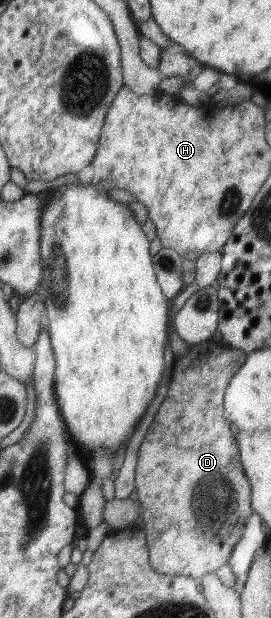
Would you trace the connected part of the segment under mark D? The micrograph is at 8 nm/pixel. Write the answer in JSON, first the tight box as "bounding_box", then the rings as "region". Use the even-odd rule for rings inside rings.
{"bounding_box":[134,341,254,579],"region":[[[220,341],[191,345],[190,350],[174,362],[168,394],[138,450],[134,491],[142,509],[151,565],[160,574],[199,579],[225,569],[240,542],[248,516],[254,513],[251,482],[242,470],[235,433],[224,418],[228,384],[246,360],[247,353]]]}

